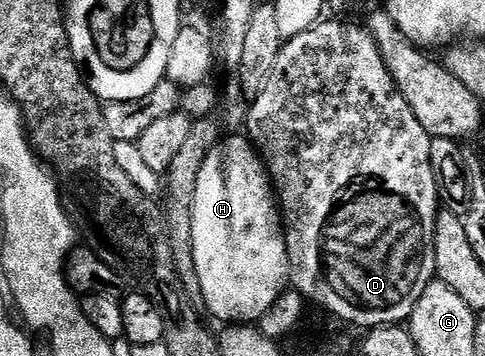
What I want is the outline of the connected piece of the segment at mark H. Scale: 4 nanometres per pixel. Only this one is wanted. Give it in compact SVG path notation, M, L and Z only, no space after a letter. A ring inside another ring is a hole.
M241 134L222 139L207 154L203 170L199 170L193 217L187 221L187 228L193 235L193 268L197 271L197 284L201 287L201 296L210 314L217 320L226 320L224 323L229 326L249 326L260 321L267 310L271 310L273 303L286 291L291 273L273 181L265 170L265 163L257 155L256 148L244 135L237 135Z

